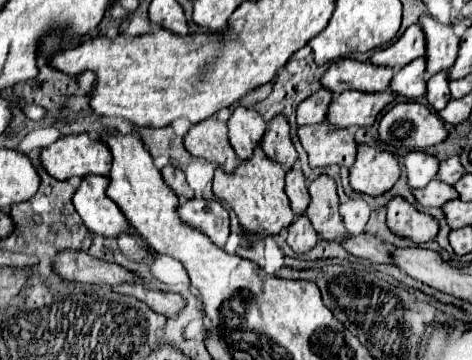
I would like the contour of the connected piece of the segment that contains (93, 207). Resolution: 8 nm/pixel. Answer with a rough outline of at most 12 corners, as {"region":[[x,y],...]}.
{"region":[[86,176],[72,202],[84,224],[118,238],[130,222],[106,196],[108,176]]}

